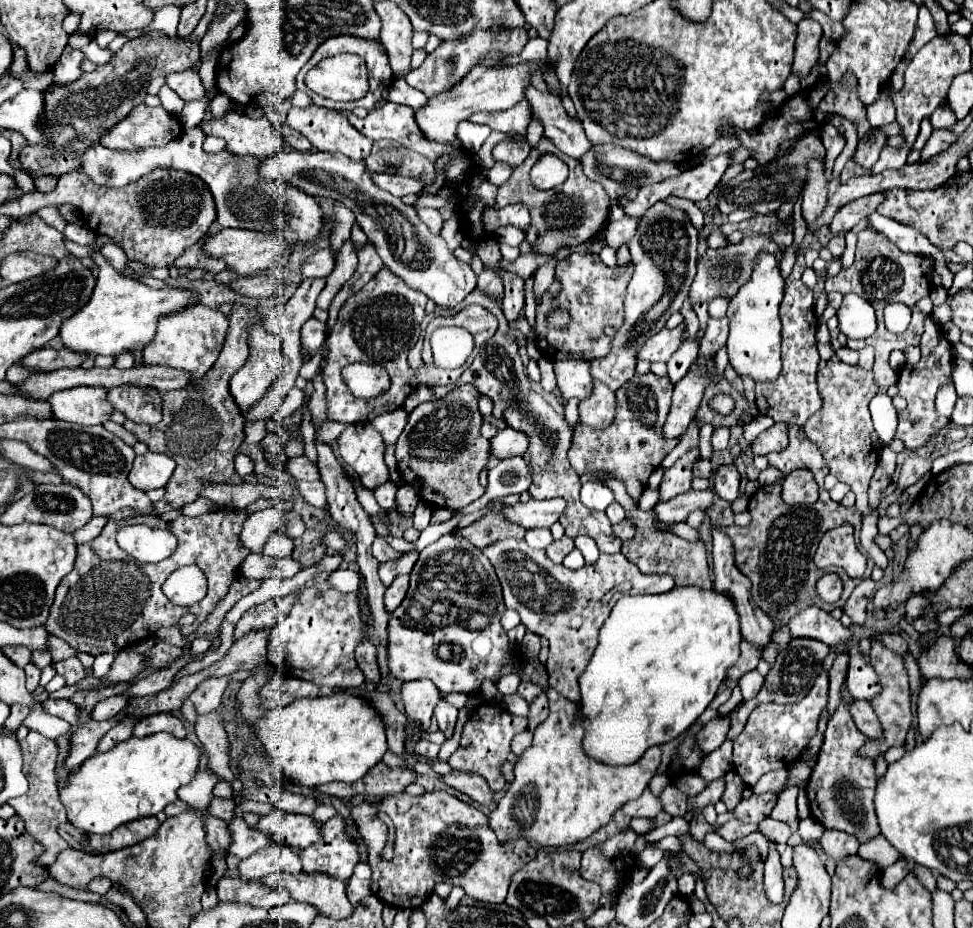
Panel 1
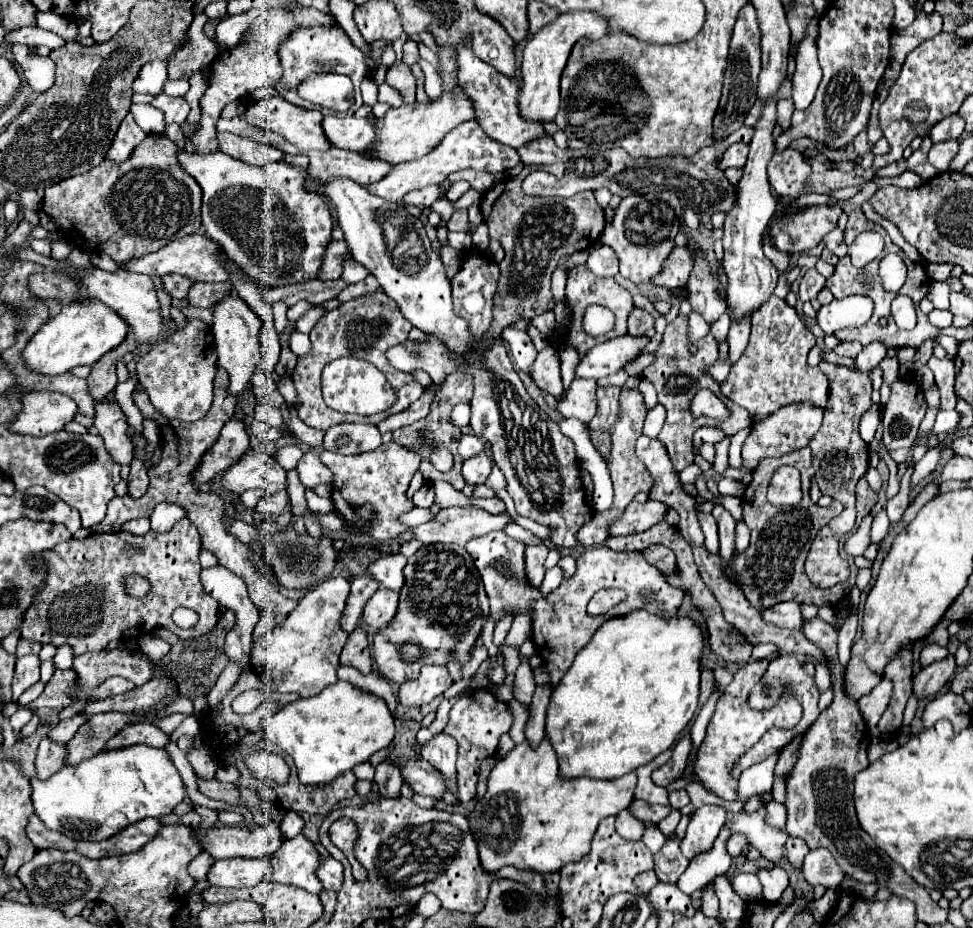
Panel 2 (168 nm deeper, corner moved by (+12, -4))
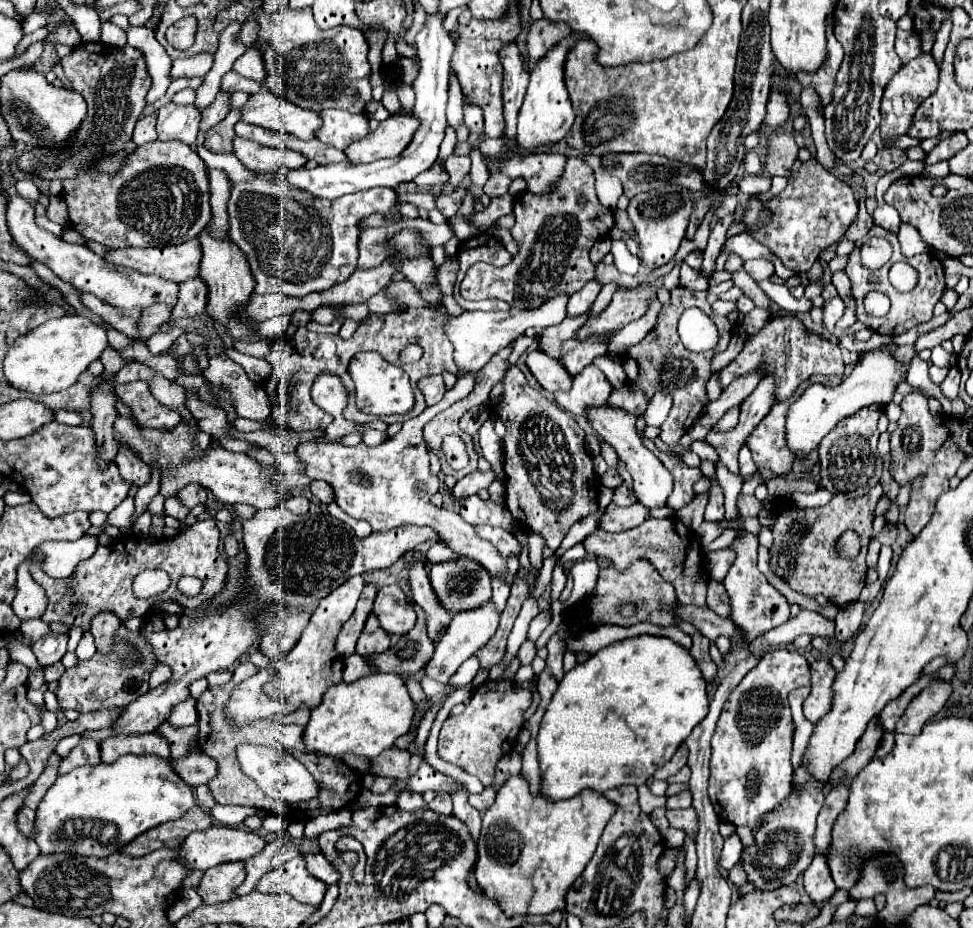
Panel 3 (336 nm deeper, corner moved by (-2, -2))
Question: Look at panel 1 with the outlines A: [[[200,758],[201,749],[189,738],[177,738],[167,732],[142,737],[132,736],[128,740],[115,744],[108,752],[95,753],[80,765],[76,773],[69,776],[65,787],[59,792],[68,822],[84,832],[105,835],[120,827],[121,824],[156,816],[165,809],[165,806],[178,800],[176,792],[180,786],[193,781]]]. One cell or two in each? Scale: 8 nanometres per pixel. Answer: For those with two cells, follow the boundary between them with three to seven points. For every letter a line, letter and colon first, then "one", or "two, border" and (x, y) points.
A: one

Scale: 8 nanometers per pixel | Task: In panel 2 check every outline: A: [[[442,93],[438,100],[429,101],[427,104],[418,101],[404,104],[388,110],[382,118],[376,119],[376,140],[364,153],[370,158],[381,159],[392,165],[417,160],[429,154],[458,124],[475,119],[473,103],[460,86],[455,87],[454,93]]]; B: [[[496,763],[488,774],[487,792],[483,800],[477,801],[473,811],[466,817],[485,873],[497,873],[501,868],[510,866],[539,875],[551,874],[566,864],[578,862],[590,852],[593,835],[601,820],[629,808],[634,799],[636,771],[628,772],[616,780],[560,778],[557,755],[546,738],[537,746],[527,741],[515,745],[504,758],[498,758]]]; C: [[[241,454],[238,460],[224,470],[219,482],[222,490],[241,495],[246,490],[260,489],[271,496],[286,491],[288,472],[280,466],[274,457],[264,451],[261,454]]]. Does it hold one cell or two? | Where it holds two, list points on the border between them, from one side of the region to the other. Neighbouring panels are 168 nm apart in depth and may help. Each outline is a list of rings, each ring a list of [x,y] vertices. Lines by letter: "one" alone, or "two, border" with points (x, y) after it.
A: one
B: one
C: one

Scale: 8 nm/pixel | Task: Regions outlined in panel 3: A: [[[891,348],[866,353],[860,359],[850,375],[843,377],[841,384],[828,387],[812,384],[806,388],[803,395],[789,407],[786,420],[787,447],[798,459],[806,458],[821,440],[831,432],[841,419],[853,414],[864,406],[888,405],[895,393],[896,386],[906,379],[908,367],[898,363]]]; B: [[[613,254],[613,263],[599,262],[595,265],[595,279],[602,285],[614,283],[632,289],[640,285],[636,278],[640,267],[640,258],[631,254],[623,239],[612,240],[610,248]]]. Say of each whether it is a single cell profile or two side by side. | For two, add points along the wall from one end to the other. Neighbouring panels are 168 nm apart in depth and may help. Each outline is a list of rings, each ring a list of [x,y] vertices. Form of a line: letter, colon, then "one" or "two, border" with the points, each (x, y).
A: one
B: two, border (613, 263), (622, 273), (635, 276)

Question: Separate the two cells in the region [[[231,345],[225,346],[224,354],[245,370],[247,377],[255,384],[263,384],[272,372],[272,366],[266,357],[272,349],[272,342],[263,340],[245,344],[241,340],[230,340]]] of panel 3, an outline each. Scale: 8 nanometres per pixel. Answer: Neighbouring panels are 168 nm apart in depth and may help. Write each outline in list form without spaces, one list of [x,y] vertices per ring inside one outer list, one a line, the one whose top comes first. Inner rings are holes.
[[[263,339],[259,342],[250,342],[249,344],[245,344],[241,340],[230,340],[230,344],[241,354],[254,356],[258,359],[266,359],[272,349],[272,342]]]
[[[231,345],[225,346],[224,354],[245,370],[247,377],[255,384],[263,384],[272,372],[272,366],[266,359],[258,359],[254,356],[241,354]]]

